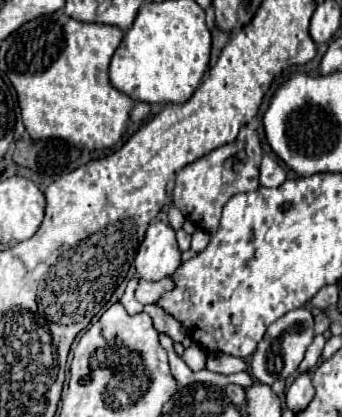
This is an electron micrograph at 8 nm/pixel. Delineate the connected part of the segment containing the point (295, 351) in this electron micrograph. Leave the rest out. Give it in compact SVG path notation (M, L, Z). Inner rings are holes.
M306 308L292 310L280 320L272 322L264 338L258 342L256 352L252 354L252 362L250 362L252 376L262 384L274 384L278 378L286 380L300 366L306 348L312 344L312 338L314 338L314 318Z

